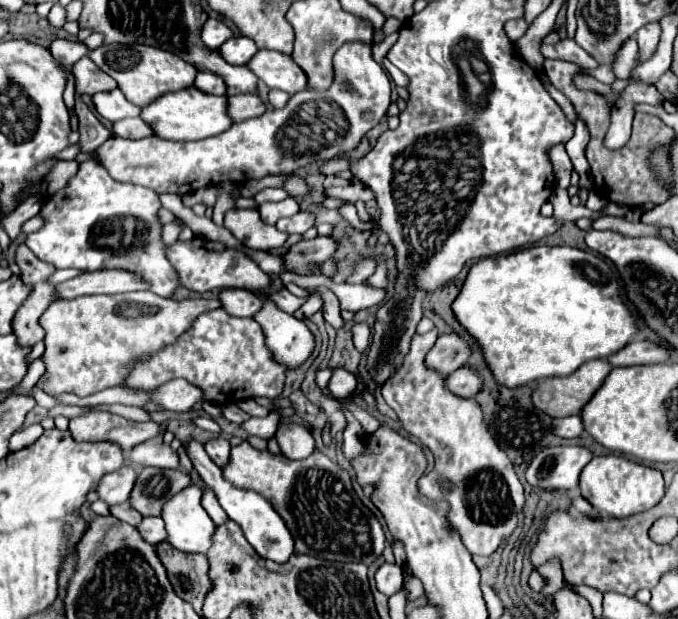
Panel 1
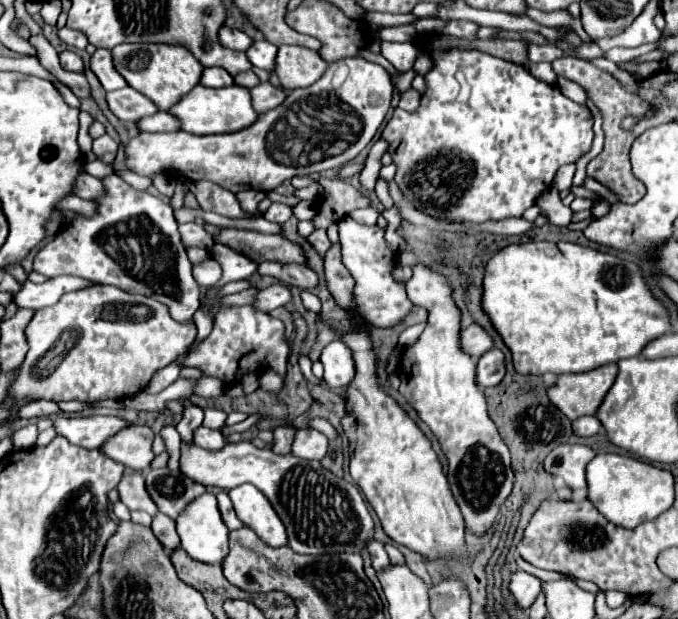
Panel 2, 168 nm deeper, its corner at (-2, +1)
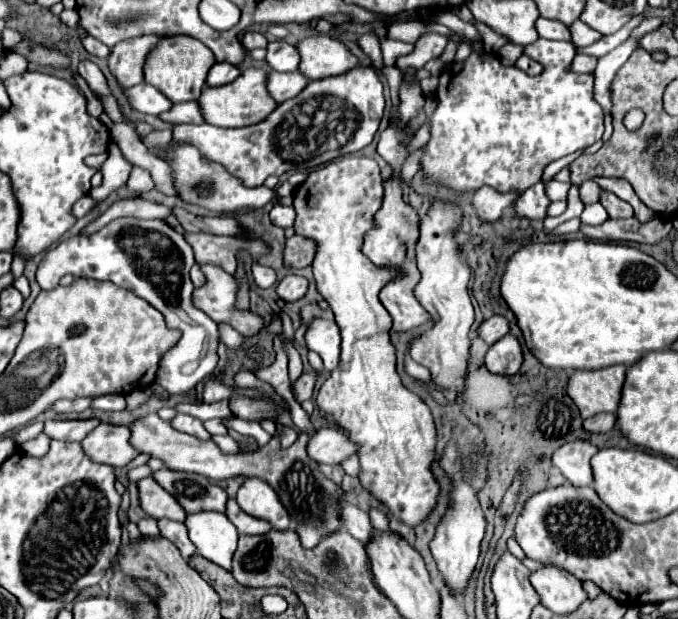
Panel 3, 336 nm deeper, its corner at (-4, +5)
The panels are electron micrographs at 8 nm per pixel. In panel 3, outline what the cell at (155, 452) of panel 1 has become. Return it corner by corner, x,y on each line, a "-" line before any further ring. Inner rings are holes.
101,422
81,444
91,460
113,468
127,466
139,454
139,450
131,446
131,430
107,422

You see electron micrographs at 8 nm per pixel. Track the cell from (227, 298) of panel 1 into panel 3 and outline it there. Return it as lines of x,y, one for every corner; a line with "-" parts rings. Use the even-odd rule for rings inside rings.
285,276
277,286
275,286
275,292
281,300
285,302
297,302
299,298
305,296
307,292
307,280
303,276

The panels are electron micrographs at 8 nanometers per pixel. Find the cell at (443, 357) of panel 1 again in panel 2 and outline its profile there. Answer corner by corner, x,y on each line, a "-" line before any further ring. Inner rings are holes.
471,324
469,328
461,330
461,348
469,356
479,360
481,354
485,354
487,350
493,348
493,338
479,324

